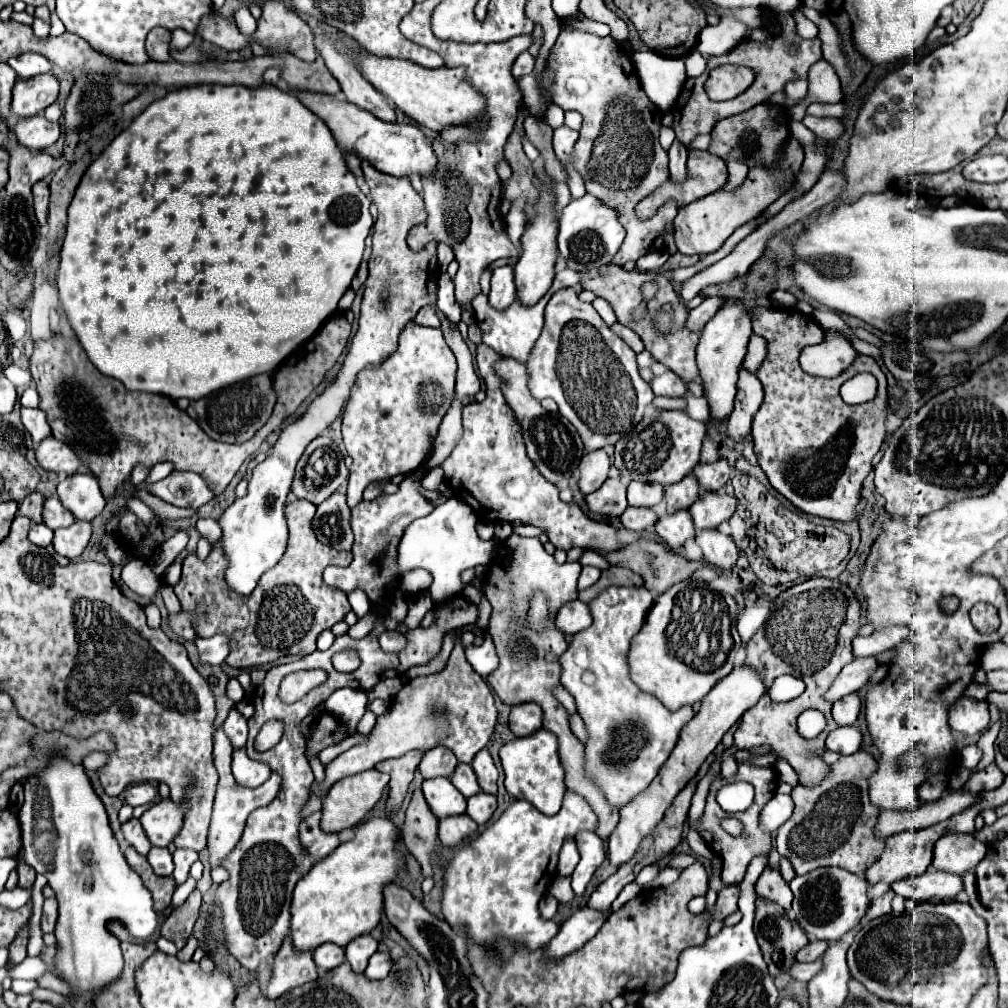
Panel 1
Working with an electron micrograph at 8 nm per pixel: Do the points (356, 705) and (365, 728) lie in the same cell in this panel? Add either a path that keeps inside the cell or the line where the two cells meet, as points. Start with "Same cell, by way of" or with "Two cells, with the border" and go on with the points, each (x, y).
Two cells, with the border (357, 732), (357, 725), (361, 718), (364, 716), (368, 707)

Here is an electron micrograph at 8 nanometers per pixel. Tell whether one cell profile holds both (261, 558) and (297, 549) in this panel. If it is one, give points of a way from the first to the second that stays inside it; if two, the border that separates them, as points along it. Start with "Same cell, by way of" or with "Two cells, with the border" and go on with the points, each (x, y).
Two cells, with the border (248, 596), (256, 589), (262, 574), (266, 570), (272, 569), (282, 559), (286, 551), (289, 530), (284, 512)

